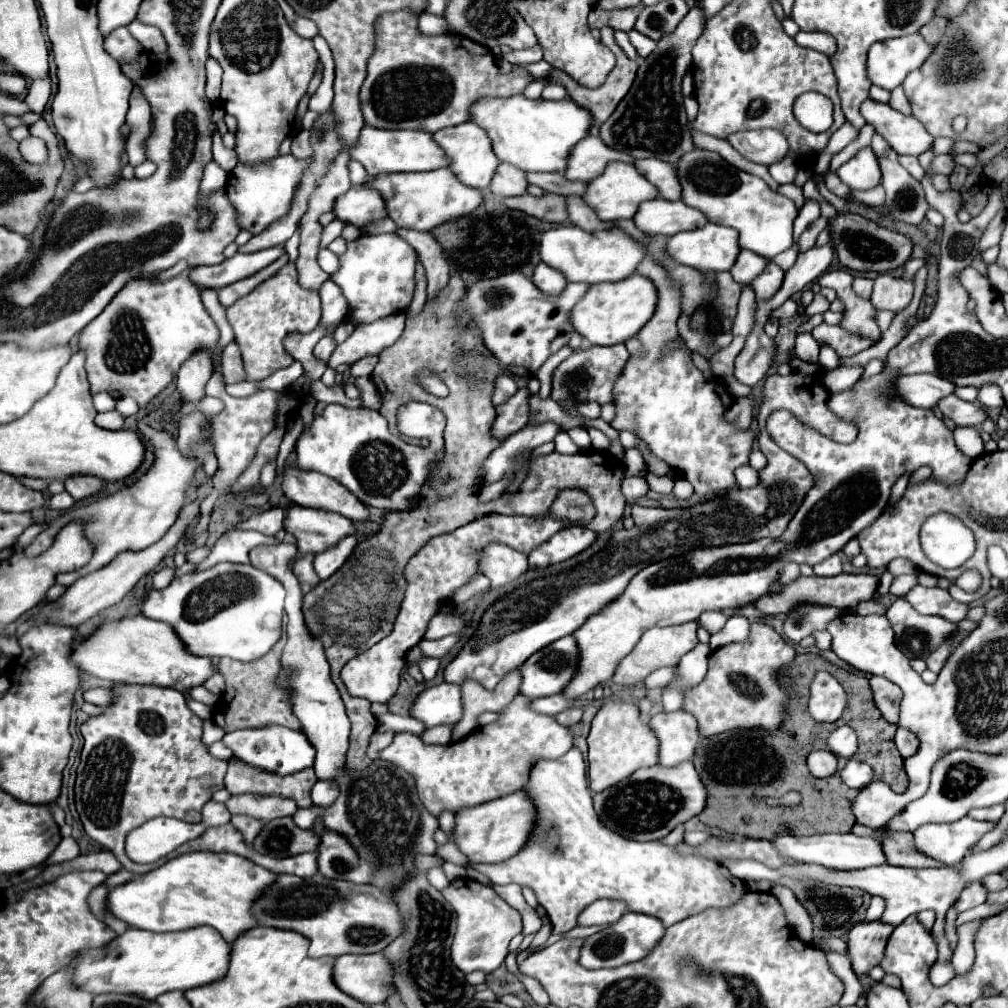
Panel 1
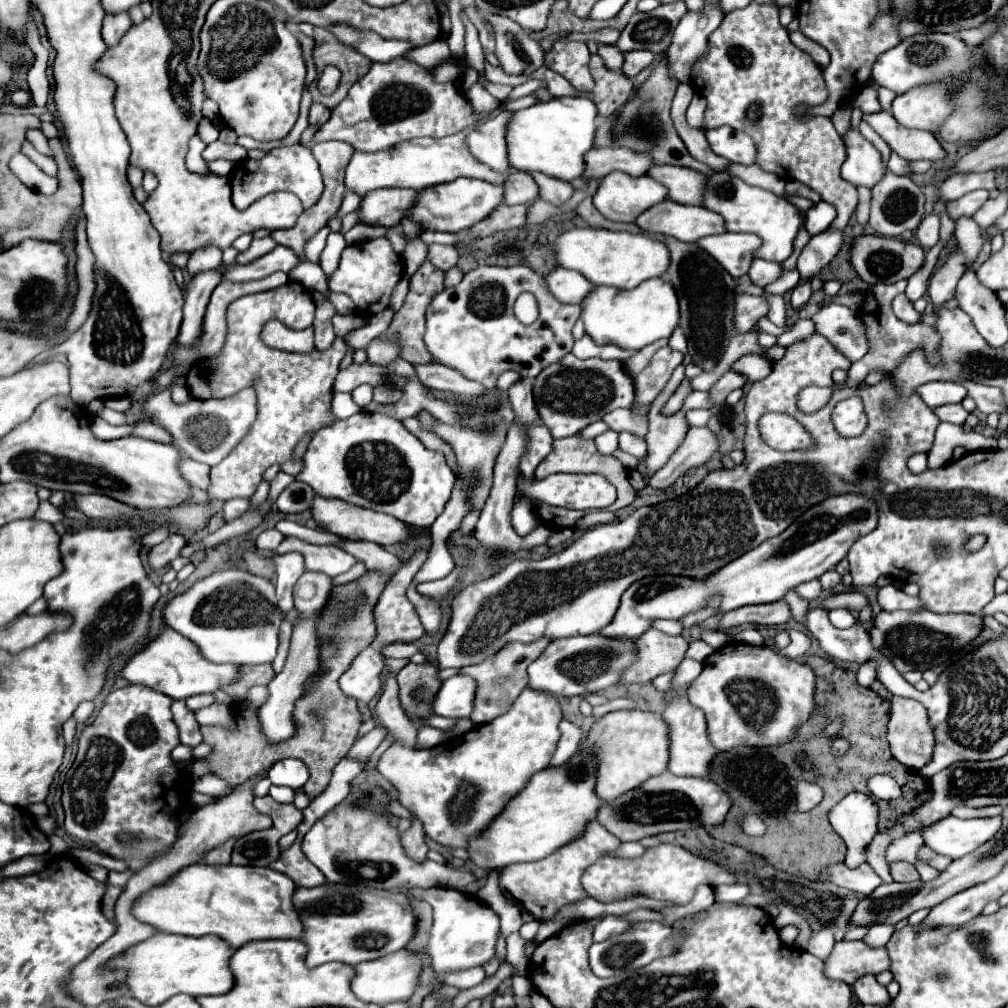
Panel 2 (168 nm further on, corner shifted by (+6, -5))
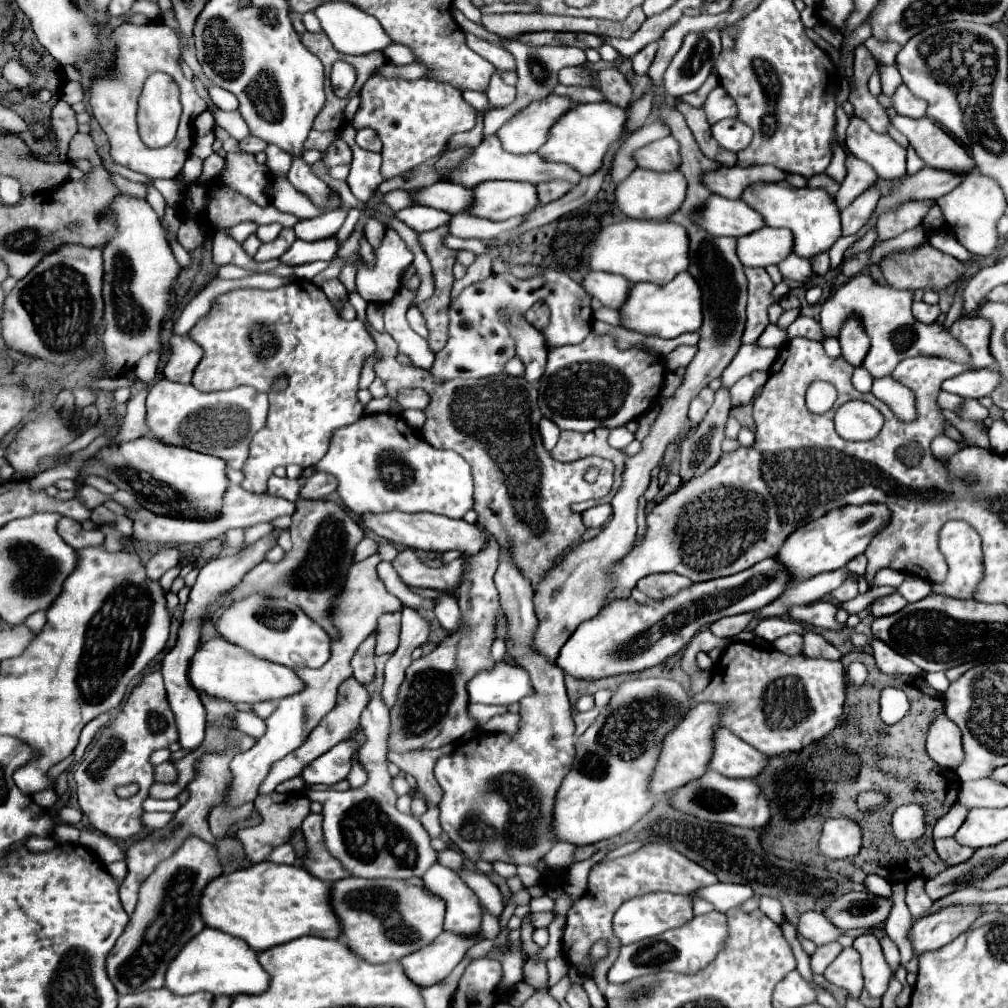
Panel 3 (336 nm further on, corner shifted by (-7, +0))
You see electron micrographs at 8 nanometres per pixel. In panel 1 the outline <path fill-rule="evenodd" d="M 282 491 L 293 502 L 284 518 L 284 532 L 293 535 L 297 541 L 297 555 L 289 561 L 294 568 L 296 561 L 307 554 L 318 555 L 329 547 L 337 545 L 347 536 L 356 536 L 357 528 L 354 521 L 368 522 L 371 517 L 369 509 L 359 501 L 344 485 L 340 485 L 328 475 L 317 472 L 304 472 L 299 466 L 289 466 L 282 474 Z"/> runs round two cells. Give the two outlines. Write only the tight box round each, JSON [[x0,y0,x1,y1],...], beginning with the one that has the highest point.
[[281,466,371,522],[284,504,358,568]]

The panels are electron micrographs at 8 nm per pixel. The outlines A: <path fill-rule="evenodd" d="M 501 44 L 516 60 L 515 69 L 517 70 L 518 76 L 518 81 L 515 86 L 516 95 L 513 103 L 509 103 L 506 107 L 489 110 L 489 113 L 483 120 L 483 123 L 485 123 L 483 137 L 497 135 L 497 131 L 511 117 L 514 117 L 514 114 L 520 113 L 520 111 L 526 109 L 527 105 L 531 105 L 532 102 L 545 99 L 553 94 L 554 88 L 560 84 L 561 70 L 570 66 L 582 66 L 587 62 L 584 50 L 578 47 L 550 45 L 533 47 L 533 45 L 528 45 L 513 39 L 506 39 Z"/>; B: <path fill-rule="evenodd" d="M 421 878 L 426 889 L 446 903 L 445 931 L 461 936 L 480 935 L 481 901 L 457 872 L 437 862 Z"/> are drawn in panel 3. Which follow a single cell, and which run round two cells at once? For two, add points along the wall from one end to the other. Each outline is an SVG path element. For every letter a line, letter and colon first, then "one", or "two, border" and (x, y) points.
A: one
B: one

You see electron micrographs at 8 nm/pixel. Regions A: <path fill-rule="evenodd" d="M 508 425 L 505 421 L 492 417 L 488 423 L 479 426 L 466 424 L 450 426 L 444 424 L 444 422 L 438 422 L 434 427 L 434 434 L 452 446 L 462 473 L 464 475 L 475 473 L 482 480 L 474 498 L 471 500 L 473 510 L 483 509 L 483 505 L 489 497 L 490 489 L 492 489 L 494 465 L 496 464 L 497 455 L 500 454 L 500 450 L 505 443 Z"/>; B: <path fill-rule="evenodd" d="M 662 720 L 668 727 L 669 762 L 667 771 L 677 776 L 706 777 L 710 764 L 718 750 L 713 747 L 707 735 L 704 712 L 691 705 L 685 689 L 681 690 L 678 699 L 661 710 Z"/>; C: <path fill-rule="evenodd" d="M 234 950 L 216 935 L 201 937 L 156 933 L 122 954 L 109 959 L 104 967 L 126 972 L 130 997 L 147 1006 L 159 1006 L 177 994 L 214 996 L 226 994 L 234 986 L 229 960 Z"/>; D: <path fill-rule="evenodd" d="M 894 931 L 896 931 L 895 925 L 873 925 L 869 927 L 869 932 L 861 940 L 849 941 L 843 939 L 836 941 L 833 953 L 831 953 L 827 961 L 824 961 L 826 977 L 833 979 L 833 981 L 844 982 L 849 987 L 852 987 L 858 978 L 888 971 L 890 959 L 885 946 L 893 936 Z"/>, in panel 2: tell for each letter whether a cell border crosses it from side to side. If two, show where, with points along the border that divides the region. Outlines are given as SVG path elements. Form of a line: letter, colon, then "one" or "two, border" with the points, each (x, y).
A: one
B: one
C: one
D: two, border (861, 939), (868, 945), (884, 947)

